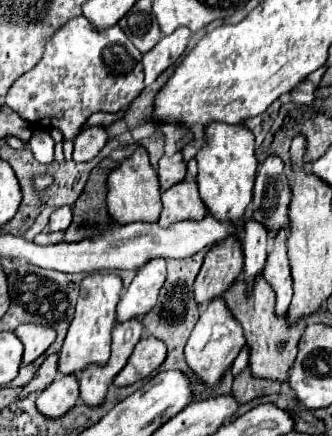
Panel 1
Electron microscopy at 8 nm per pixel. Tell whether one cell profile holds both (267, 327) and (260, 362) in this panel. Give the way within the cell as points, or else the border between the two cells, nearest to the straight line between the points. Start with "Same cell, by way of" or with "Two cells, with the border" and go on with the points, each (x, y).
Same cell, by way of (263, 347)

